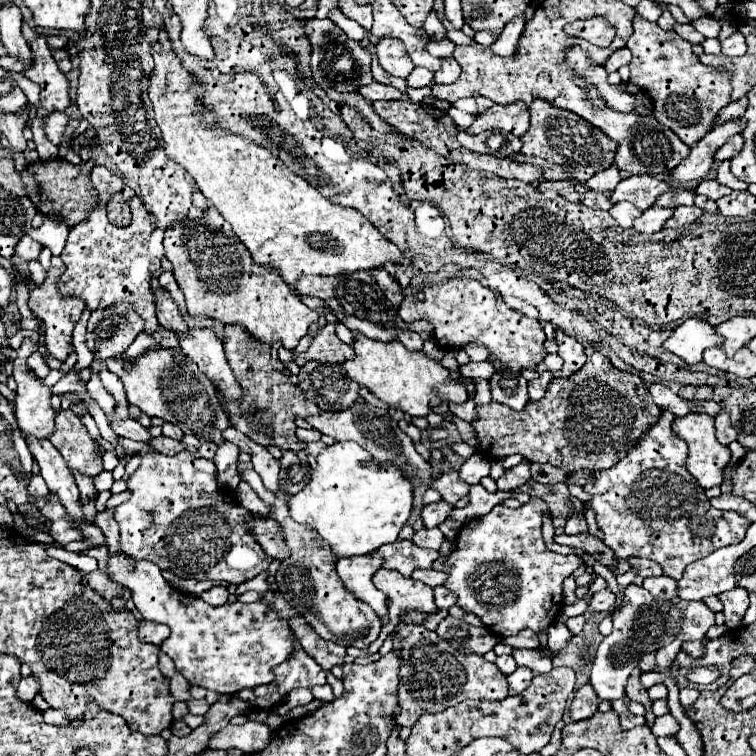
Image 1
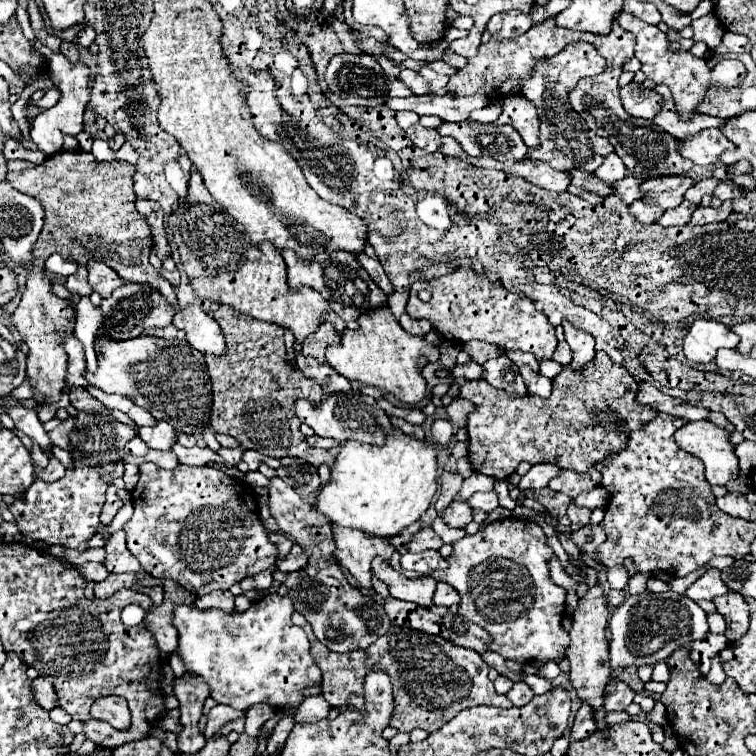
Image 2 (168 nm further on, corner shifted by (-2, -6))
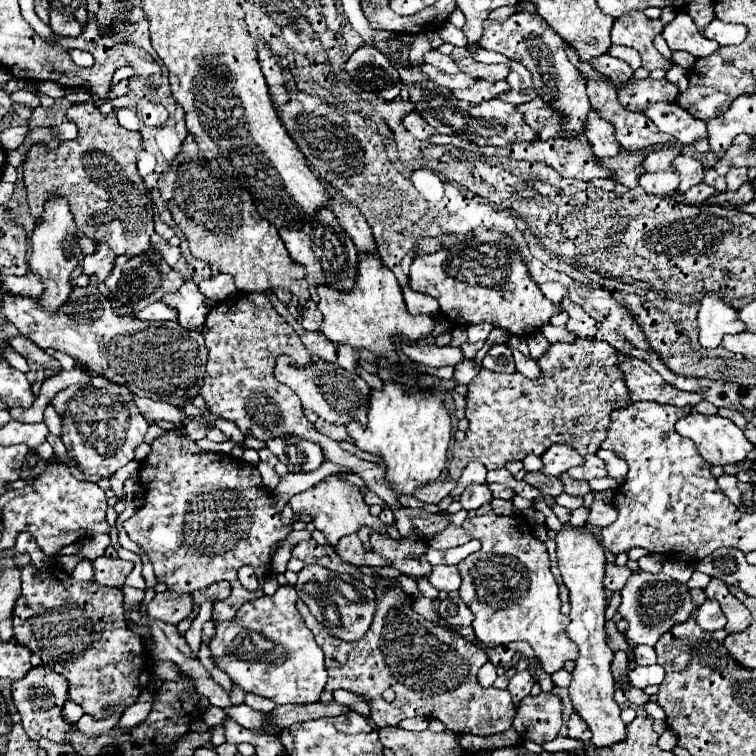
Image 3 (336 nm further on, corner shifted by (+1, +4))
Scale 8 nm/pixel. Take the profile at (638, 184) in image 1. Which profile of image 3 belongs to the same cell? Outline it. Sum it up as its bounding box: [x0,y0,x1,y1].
[671,155,703,193]

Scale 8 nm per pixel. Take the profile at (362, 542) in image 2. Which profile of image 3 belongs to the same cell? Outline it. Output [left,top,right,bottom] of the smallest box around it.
[289,477,387,545]

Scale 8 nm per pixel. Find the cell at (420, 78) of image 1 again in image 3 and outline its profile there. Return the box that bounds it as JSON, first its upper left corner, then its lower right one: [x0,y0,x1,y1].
[425,51,461,75]

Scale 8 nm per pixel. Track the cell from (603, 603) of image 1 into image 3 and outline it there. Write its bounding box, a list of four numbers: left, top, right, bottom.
[603,565,631,591]

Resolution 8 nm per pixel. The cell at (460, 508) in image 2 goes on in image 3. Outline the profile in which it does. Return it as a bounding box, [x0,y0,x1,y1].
[459,483,493,511]

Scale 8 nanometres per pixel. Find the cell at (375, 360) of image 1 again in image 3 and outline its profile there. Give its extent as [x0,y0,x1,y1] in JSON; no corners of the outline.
[319,255,433,365]

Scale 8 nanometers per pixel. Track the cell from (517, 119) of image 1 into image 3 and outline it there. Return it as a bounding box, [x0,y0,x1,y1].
[517,97,561,141]

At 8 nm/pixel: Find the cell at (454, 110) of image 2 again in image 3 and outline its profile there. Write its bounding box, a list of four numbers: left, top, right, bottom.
[451,81,509,105]

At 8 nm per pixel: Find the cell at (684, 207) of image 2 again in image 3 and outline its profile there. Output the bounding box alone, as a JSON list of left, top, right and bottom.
[683,183,717,203]

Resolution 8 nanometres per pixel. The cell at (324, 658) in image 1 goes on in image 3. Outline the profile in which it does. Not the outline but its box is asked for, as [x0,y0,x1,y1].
[297,585,515,735]

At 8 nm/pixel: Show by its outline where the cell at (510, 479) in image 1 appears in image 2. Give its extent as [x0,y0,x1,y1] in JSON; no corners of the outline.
[520,463,562,489]

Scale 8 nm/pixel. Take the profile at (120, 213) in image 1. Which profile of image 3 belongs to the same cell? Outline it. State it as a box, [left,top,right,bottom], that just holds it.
[23,103,153,257]

